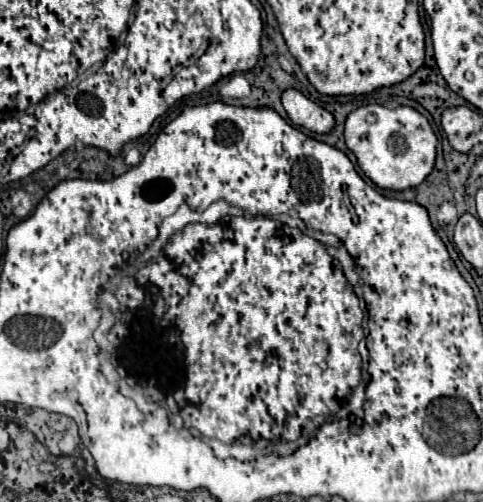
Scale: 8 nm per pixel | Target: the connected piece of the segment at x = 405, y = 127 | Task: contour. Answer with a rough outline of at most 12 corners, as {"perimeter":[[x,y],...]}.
{"perimeter":[[359,106],[345,144],[379,188],[421,184],[435,164],[429,120]]}

